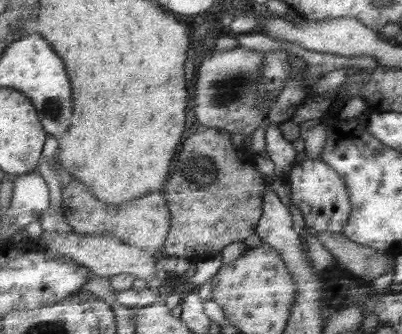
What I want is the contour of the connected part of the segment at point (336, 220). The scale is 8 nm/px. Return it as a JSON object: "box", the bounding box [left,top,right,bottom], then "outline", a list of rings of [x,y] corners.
{"box":[290,158,353,233],"outline":[[[321,158],[299,164],[292,173],[290,186],[293,202],[301,210],[307,227],[318,232],[345,233],[353,212],[349,184],[334,167]]]}

